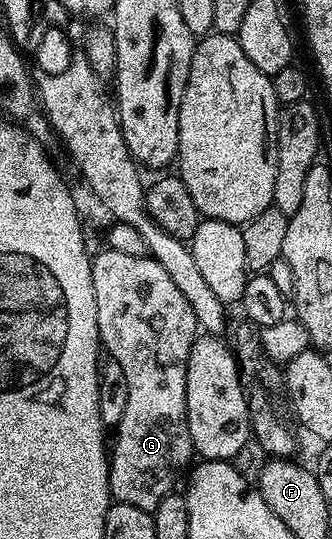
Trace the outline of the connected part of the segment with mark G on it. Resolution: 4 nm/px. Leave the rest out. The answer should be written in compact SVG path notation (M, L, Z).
M103 249L99 256L96 254L92 258L91 276L93 277L93 297L97 297L97 329L99 330L99 341L102 350L110 358L115 359L117 365L121 365L121 369L125 373L125 385L129 385L129 401L125 405L125 413L121 413L121 421L113 431L115 448L112 446L109 451L107 472L109 473L111 498L114 502L124 503L125 505L137 505L137 509L152 512L157 509L157 505L166 495L170 495L176 490L175 482L178 481L179 474L183 470L186 472L189 464L192 462L193 448L191 438L189 437L189 425L187 424L187 366L189 365L189 353L193 349L197 332L200 330L199 322L197 317L193 317L193 308L189 306L189 301L185 301L185 296L181 294L181 289L177 289L177 285L173 285L169 273L165 273L165 269L161 269L161 265L157 265L157 261L153 258L128 257L125 253Z

